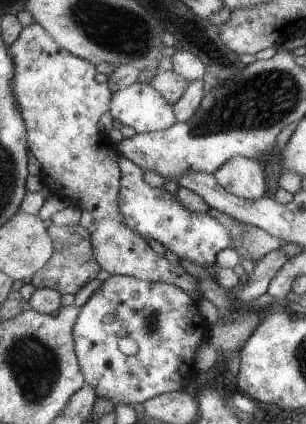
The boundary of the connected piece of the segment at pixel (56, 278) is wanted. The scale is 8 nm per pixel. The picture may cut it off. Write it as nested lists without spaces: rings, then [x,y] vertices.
[[[51,224],[49,227],[51,238],[55,242],[54,257],[30,279],[37,289],[53,288],[61,294],[77,294],[87,282],[97,278],[101,264],[95,256],[94,243],[91,242],[91,232],[81,225],[59,226]]]

